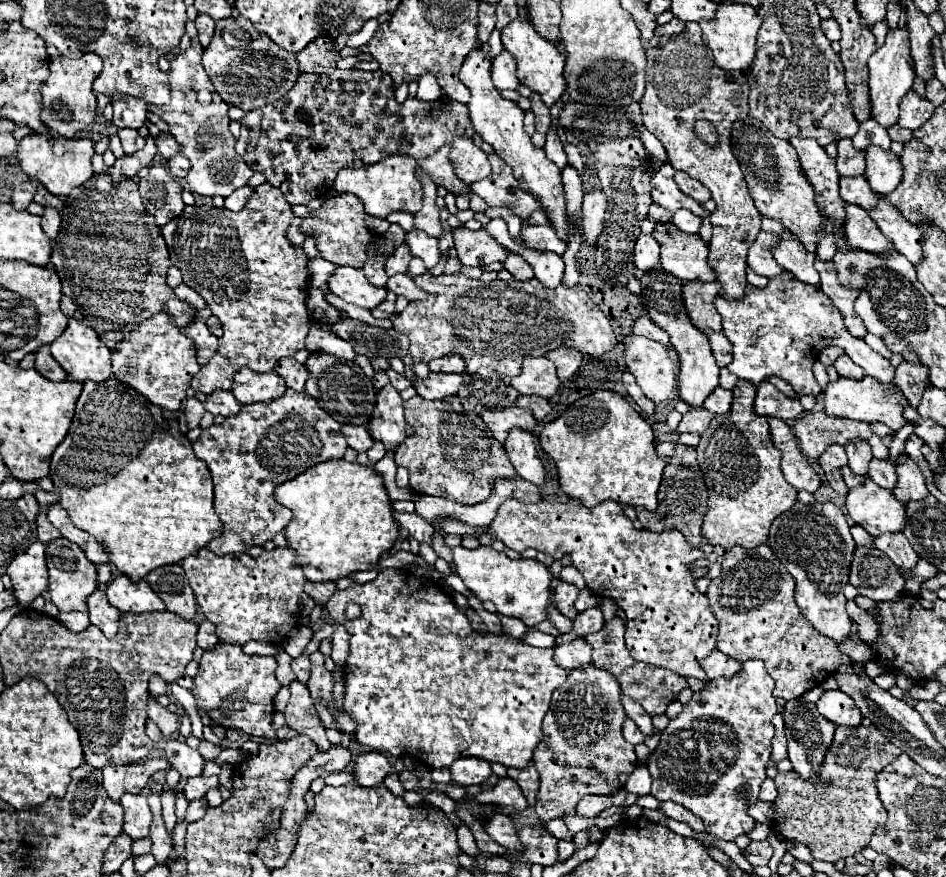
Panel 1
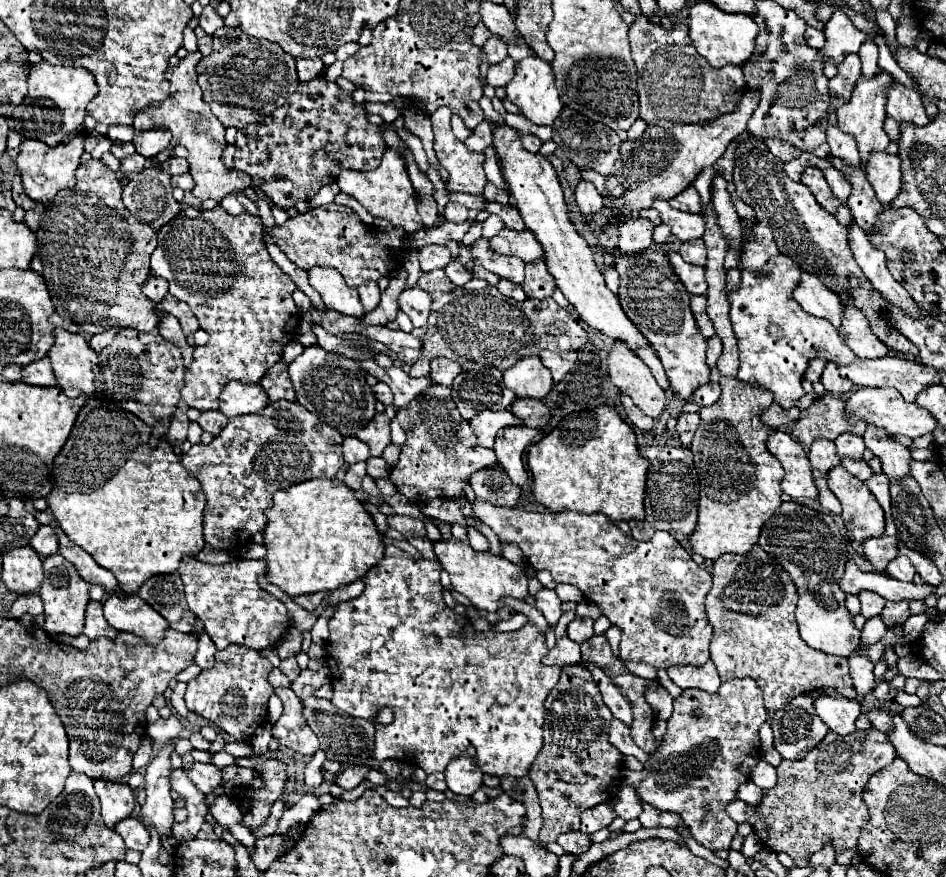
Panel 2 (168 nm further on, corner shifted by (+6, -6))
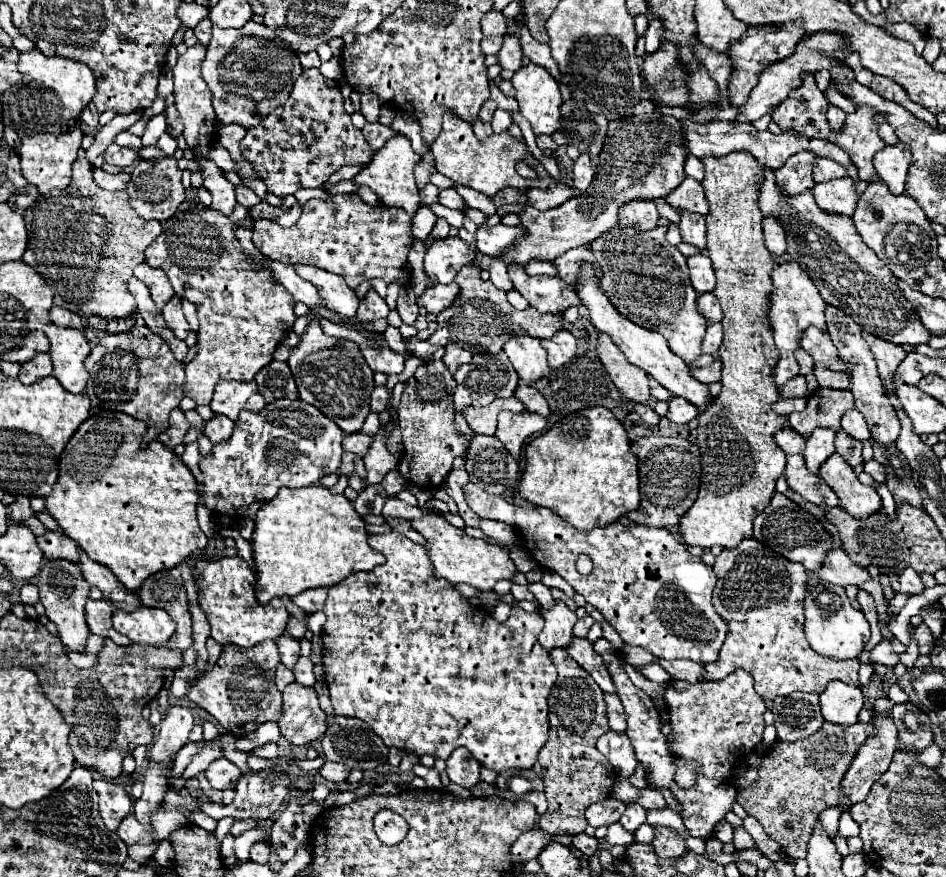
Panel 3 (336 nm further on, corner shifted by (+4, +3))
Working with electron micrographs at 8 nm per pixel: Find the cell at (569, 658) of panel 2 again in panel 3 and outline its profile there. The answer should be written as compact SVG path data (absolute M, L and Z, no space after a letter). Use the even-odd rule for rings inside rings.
M556 600L556 604L552 608L540 610L540 614L546 622L540 636L538 636L542 646L546 650L566 648L566 642L570 642L570 638L574 638L572 628L574 628L578 616L572 610L568 610L568 606L560 600Z

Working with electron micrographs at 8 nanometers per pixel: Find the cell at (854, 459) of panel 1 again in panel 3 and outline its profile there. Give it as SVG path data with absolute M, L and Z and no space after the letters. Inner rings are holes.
M846 410L846 414L842 416L842 430L846 430L846 434L850 434L856 440L870 438L870 430L866 426L866 420L858 410Z

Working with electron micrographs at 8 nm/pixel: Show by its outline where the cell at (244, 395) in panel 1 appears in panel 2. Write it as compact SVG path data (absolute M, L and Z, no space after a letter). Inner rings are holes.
M230 381L220 395L220 411L226 417L236 417L236 415L244 415L244 413L258 413L268 403L270 403L268 393L256 383L246 385L242 381Z

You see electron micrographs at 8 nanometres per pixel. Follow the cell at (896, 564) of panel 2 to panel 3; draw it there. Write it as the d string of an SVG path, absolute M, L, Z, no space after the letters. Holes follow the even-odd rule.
M904 570L900 576L890 576L890 586L896 594L922 594L924 584L914 570Z

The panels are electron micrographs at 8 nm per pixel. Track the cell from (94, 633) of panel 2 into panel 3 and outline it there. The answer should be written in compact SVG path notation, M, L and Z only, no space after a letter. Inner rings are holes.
M88 600L86 602L86 622L90 626L90 632L98 634L102 638L110 638L112 642L116 642L120 646L130 646L132 642L112 628L112 612L114 612L114 606L110 602Z

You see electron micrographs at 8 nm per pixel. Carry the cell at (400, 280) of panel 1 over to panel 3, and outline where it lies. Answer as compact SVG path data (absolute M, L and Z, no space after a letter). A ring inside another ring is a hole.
M456 282L436 284L436 286L424 290L418 304L422 304L430 314L440 314L442 310L452 306L452 302L458 298L458 294L460 294L460 286Z

